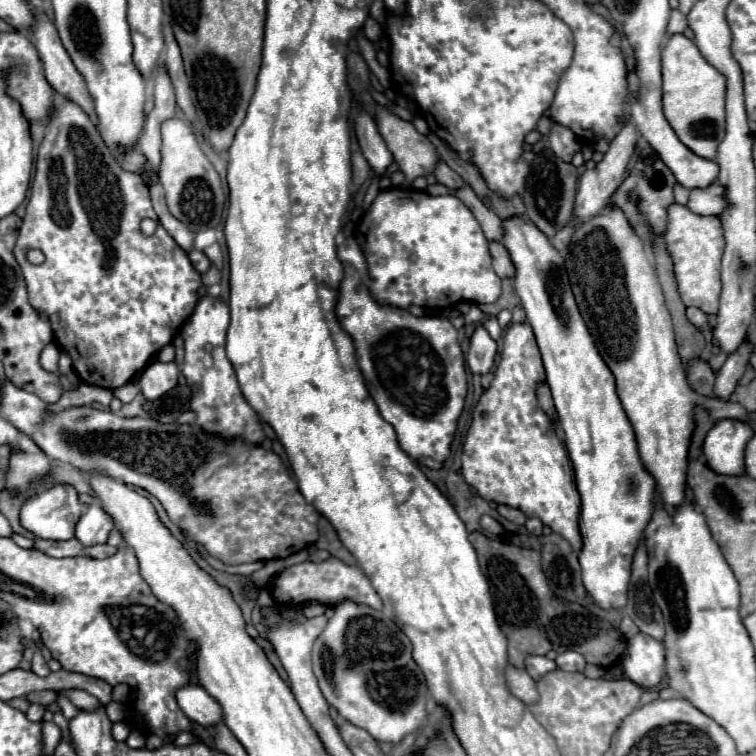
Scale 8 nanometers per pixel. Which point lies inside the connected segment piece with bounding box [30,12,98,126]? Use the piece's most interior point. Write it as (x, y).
(60, 72)

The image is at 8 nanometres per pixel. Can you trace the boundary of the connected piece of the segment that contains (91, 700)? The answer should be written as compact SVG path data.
M70 690L70 700L74 700L74 704L78 704L78 708L86 712L96 712L98 708L102 708L102 702L84 690Z

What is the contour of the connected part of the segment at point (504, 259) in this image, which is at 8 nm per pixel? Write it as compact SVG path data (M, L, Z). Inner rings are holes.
M490 244L490 254L492 254L494 272L496 272L500 278L514 278L514 276L516 276L514 262L510 260L510 254L508 254L508 250L504 248L504 244Z

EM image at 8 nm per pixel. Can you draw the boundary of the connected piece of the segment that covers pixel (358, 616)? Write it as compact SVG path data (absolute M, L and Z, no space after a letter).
M340 604L334 610L334 616L328 620L324 632L314 642L312 664L318 686L328 704L336 708L344 720L368 730L374 740L398 744L402 738L418 732L424 726L428 716L424 674L412 660L410 642L384 612L362 608L360 604Z

